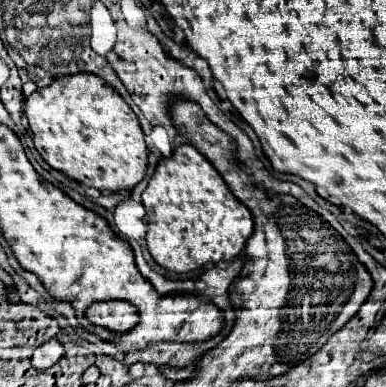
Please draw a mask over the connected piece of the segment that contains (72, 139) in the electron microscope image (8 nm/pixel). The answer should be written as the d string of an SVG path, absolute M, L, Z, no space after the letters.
M92 73L62 77L36 89L24 107L34 147L42 159L66 177L100 191L122 191L138 185L148 167L148 147L130 105L112 85Z

